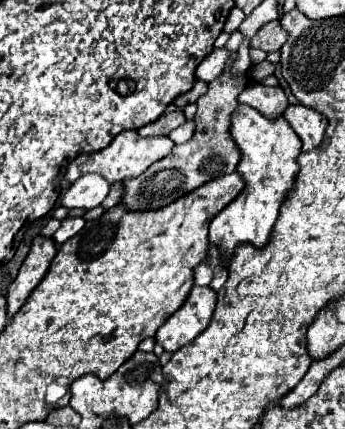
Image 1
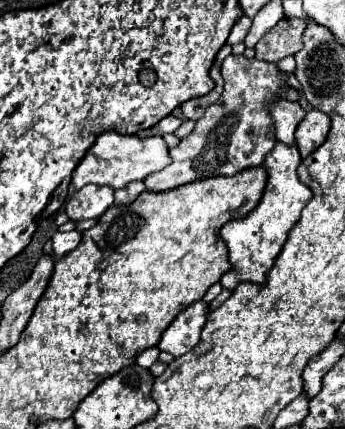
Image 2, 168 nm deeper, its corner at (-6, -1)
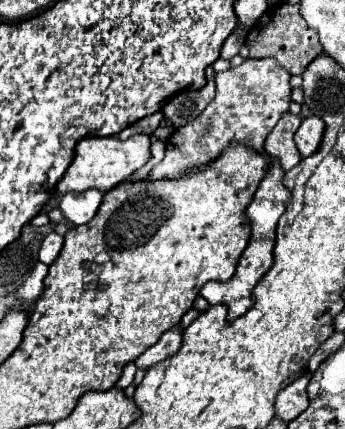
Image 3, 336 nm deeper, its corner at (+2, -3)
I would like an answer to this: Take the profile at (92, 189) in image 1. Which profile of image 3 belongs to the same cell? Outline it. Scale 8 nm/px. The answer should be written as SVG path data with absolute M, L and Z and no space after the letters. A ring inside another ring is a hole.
M88 190L88 192L82 192L82 194L66 194L60 200L60 212L74 226L88 224L96 214L96 210L102 202L102 196L104 194L100 190Z

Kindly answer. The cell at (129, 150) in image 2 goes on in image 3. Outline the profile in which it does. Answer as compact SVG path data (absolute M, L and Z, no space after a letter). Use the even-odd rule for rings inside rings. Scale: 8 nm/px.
M136 134L128 140L118 138L84 138L74 148L74 160L68 166L66 174L56 184L56 192L60 196L74 192L86 192L90 188L96 188L100 192L108 192L120 182L128 180L138 168L142 168L150 160L150 138L146 134Z

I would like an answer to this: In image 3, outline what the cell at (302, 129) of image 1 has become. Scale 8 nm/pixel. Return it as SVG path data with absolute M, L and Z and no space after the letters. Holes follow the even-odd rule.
M308 116L306 120L302 120L302 126L298 128L294 142L300 154L306 158L320 148L322 136L324 136L324 120L320 116Z

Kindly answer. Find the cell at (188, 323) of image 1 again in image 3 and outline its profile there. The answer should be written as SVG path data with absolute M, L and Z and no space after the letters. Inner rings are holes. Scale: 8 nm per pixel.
M174 326L172 330L164 332L162 338L154 346L150 346L144 354L140 354L134 360L134 364L136 364L136 368L148 370L150 366L154 366L154 364L166 360L168 356L176 354L178 348L180 348L180 344L182 344L182 328L180 326Z

